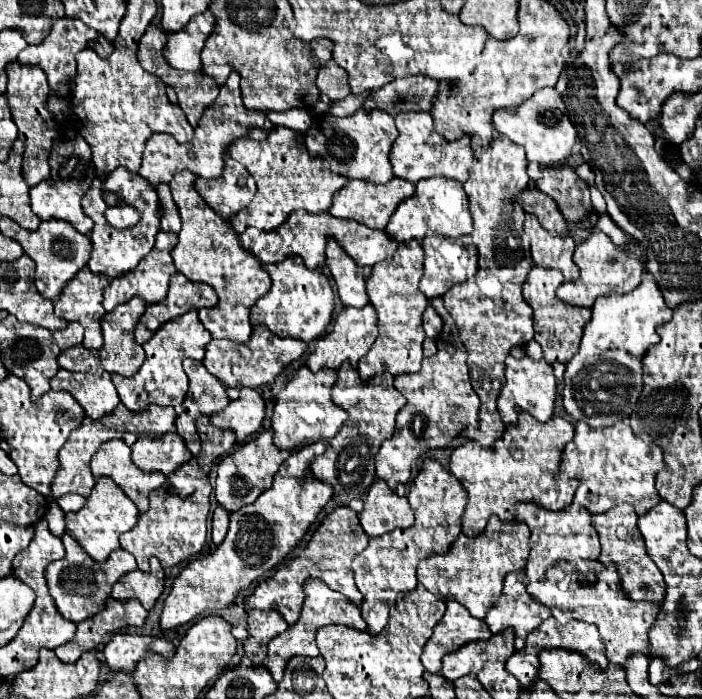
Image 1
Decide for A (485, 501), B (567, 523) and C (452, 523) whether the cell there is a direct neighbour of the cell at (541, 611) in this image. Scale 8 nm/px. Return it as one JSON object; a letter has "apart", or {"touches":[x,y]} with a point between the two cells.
{"A":"apart","B":{"touches":[524,576]},"C":"apart"}

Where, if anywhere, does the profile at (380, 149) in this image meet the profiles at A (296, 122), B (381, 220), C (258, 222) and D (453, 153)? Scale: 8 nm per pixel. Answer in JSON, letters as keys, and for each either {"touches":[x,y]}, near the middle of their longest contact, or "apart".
{"A":{"touches":[310,125]},"B":{"touches":[371,182]},"C":{"touches":[322,159]},"D":{"touches":[392,145]}}

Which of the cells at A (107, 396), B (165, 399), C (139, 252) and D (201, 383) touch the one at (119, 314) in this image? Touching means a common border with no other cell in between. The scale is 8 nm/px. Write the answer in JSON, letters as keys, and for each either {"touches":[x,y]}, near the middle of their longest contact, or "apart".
{"A":{"touches":[85,372]},"B":{"touches":[137,370]},"C":"apart","D":"apart"}

